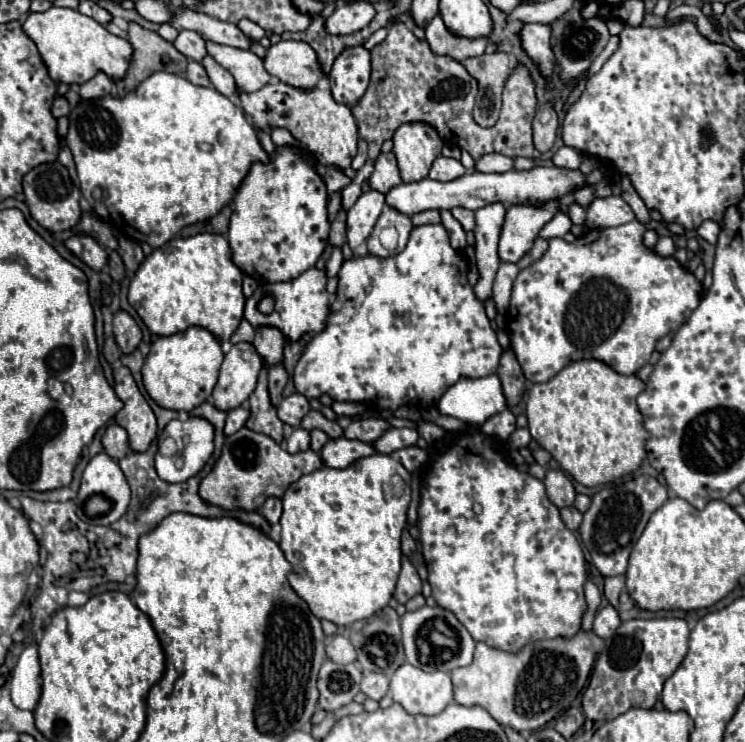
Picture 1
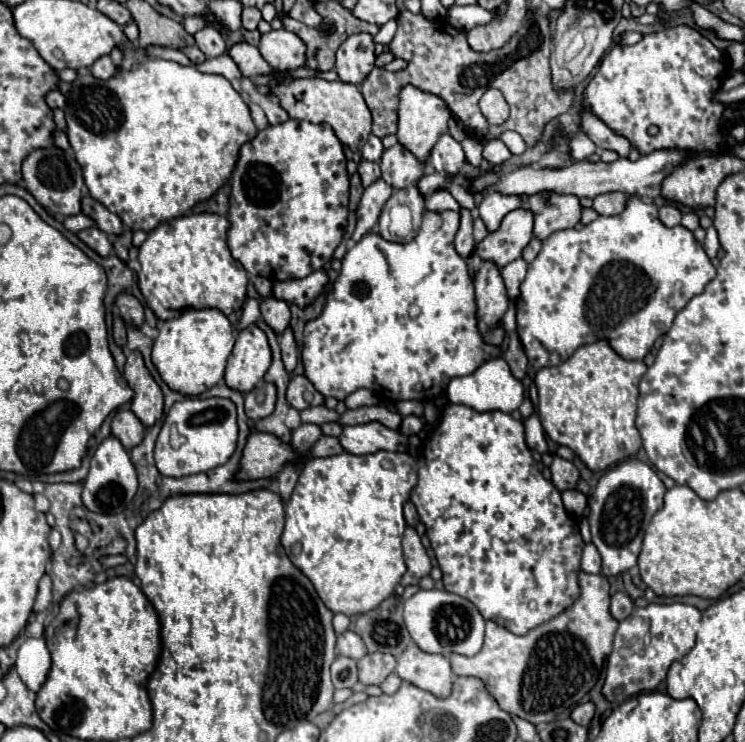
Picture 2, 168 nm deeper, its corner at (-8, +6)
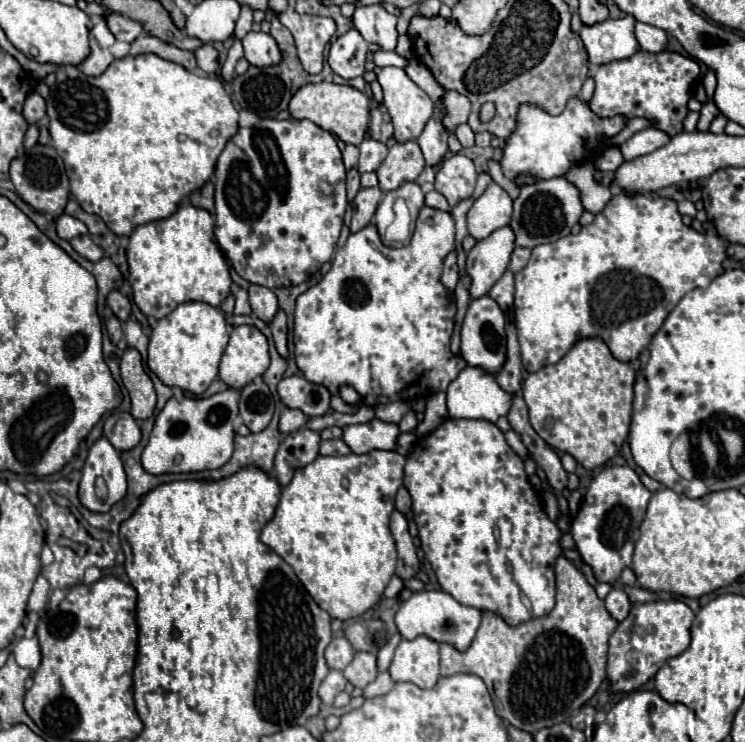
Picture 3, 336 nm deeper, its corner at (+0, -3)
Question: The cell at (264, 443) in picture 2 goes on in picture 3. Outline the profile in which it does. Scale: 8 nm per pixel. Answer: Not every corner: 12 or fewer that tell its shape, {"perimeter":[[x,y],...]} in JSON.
{"perimeter":[[342,438],[322,440],[322,456],[342,456],[352,450]]}

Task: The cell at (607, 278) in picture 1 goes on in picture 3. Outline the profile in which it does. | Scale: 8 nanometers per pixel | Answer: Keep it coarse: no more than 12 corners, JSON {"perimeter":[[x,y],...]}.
{"perimeter":[[618,192],[516,274],[522,366],[636,360],[728,238]]}

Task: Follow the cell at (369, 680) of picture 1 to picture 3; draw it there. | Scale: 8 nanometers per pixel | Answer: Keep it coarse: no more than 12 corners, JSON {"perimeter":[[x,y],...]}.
{"perimeter":[[356,652],[344,678],[364,688],[378,676],[376,656]]}

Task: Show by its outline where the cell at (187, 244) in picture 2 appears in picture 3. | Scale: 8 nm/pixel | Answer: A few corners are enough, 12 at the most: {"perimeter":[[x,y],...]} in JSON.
{"perimeter":[[184,200],[126,246],[136,306],[220,306],[230,268],[208,210]]}

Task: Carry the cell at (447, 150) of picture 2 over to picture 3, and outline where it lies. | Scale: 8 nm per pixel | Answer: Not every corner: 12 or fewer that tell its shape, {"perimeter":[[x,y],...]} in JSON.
{"perimeter":[[430,118],[418,144],[426,164],[434,166],[448,152],[442,122]]}

